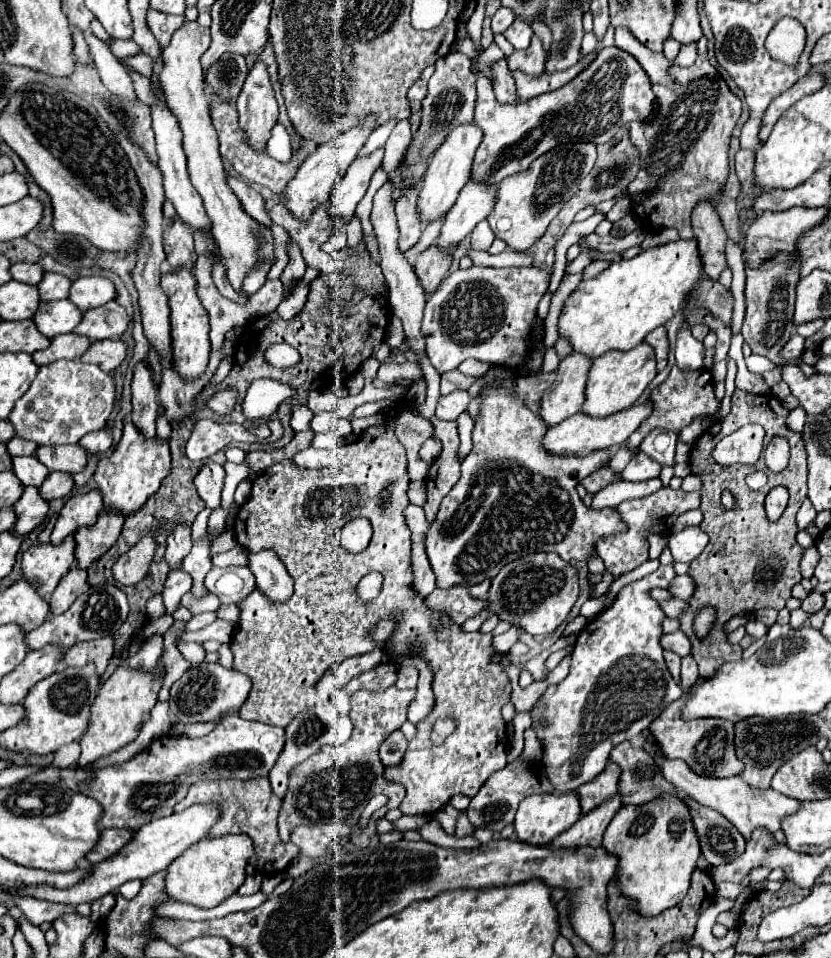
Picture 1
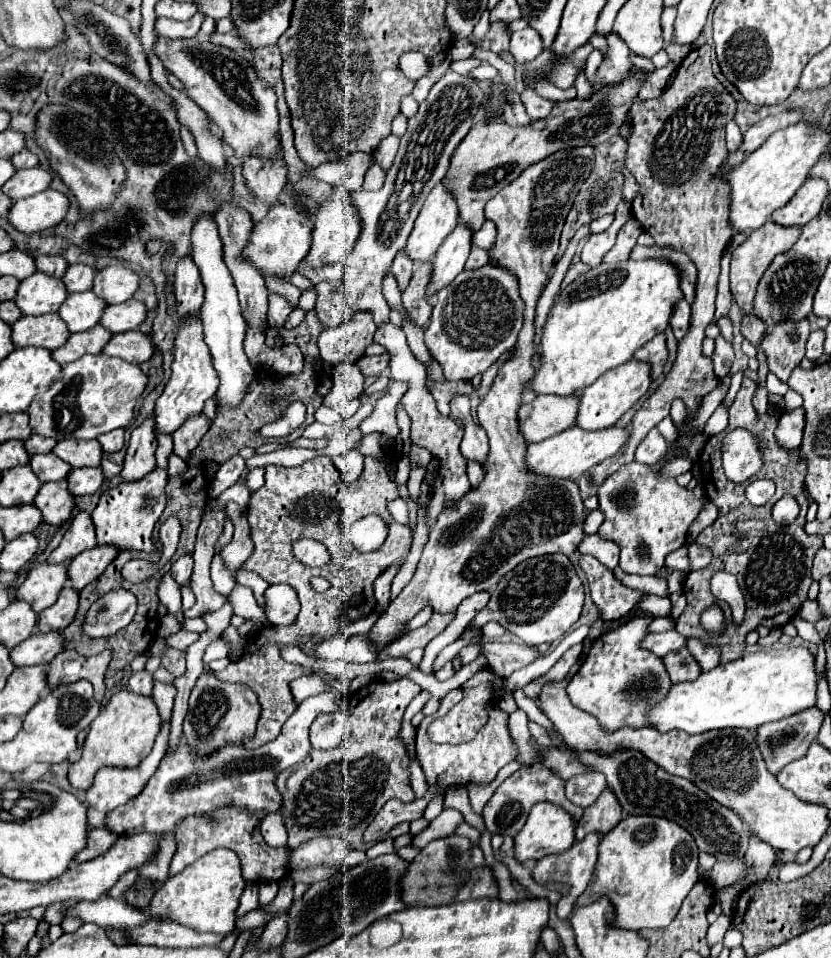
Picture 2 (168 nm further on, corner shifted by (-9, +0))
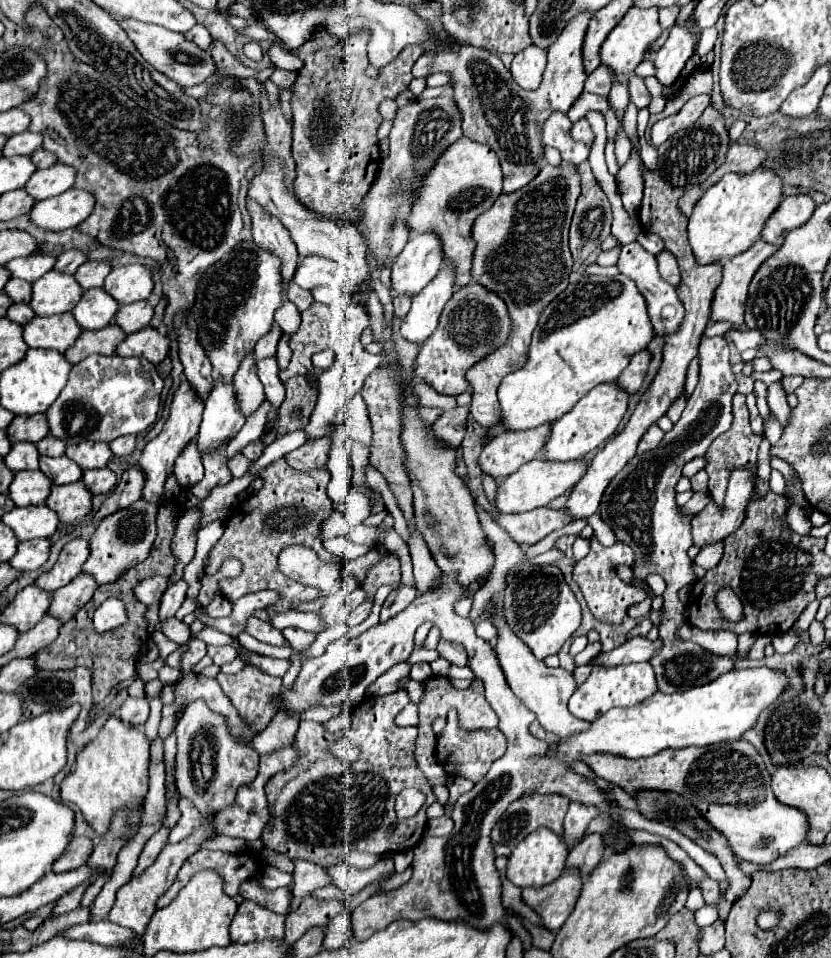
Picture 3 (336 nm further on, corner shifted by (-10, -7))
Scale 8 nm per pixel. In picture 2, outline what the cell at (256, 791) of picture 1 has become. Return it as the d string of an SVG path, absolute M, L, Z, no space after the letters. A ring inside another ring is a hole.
M219 809L213 813L215 823L211 825L207 821L207 817L189 817L187 821L183 821L175 833L175 839L179 843L179 849L171 861L169 867L169 877L175 877L177 873L181 873L187 865L195 863L199 857L203 857L207 851L213 851L215 847L225 847L237 853L239 861L241 861L241 877L245 881L279 881L283 879L289 869L287 869L287 861L291 855L291 849L287 847L279 847L273 849L269 847L259 831L259 823L263 817L259 817L259 813L243 813L241 809Z

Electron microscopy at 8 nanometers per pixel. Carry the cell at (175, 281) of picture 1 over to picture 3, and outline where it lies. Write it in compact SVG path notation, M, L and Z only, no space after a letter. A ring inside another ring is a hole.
M182 380L180 382L180 388L174 392L174 398L172 398L172 404L170 404L170 416L162 428L162 432L152 438L146 446L144 446L144 452L142 452L142 458L140 458L140 468L144 470L146 474L146 486L144 486L144 500L150 500L150 502L156 502L160 504L162 502L162 496L164 496L164 480L168 478L168 474L172 472L174 468L174 460L178 458L178 454L182 452L182 448L196 438L196 432L198 432L198 426L200 426L200 412L204 410L204 400L196 400L196 392L192 392L192 386L188 384L188 380Z

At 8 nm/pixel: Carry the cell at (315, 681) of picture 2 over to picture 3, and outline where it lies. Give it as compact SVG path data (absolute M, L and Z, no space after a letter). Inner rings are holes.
M282 708L272 718L268 728L252 738L252 746L258 750L258 754L270 754L280 746L288 744L288 740L296 736L298 724L300 724L300 714L288 712L288 708Z

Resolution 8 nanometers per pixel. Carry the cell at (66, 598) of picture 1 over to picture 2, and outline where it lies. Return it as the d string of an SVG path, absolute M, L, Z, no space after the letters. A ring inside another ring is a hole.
M65 585L61 589L59 599L55 601L55 605L51 605L49 609L45 609L39 615L37 631L39 633L49 633L49 631L65 629L73 621L77 607L79 607L79 593L75 593L75 589Z

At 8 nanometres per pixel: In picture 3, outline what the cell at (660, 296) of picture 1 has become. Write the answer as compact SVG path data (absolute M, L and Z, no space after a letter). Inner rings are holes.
M586 274L572 278L568 288L558 294L542 312L532 334L526 366L508 374L498 388L502 422L510 430L528 430L544 422L556 422L594 386L602 382L616 382L616 376L620 376L620 372L628 366L628 360L634 356L634 352L644 350L654 336L656 332L648 316L646 300L636 288L634 280L628 280L624 274L614 278Z

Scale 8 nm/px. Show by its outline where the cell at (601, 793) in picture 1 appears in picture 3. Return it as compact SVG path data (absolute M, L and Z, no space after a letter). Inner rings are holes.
M590 834L584 836L584 840L580 840L568 854L566 864L576 866L582 870L582 874L590 874L594 870L594 866L602 860L602 856L606 854L606 844L602 834Z

